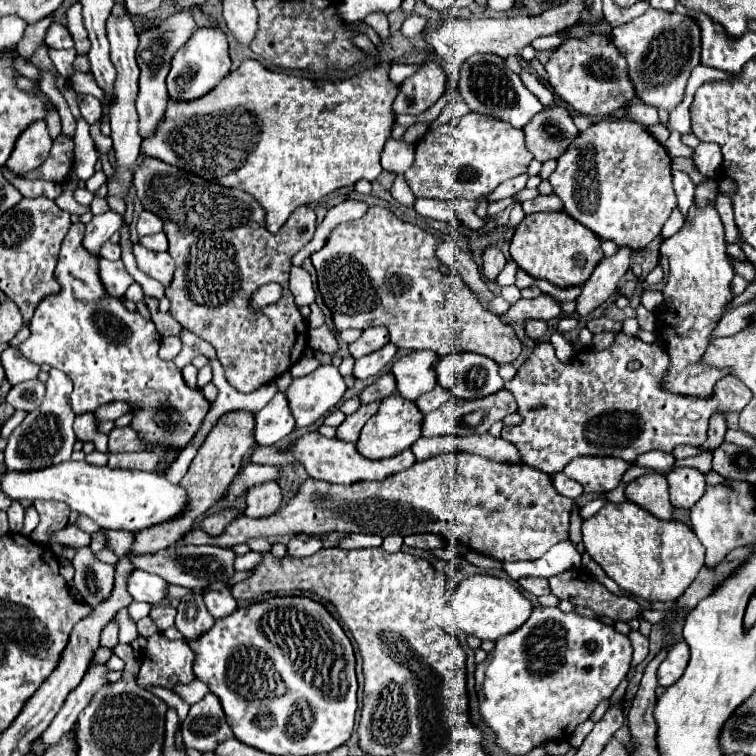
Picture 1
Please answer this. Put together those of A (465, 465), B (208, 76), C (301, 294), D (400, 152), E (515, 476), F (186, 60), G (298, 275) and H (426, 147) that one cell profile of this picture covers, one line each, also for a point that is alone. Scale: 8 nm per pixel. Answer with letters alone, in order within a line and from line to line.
A E
B F
C G
D
H

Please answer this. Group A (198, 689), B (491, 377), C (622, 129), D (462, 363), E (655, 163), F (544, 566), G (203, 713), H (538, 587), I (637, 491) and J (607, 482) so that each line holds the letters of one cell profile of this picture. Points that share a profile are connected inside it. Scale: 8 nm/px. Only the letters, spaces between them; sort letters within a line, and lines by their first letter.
A
B D
C E
F
G
H
I
J

